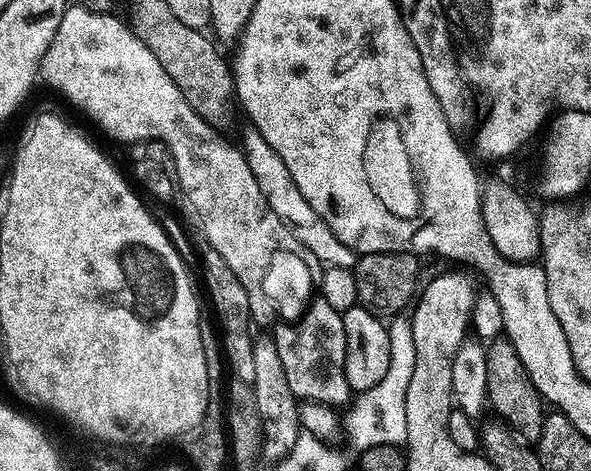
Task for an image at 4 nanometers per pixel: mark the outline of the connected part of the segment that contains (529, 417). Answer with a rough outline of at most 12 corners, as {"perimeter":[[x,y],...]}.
{"perimeter":[[507,341],[487,350],[488,407],[540,442],[546,404]]}

